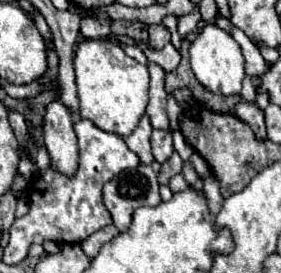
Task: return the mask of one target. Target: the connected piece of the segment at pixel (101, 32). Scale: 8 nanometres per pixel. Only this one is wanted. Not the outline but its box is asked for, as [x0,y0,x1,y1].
[80,16,112,39]

